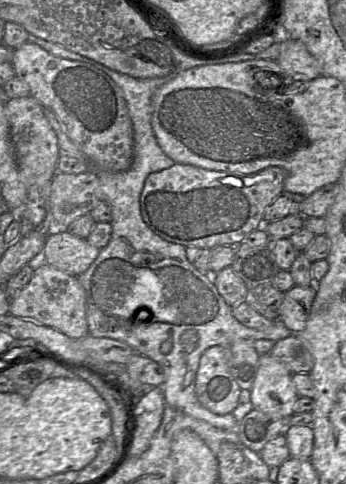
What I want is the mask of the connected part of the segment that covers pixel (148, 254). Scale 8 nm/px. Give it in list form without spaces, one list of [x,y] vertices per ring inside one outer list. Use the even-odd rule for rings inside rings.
[[[38,37],[38,43],[41,48],[45,49],[47,52],[60,57],[60,58],[65,58],[65,59],[70,59],[70,60],[76,60],[76,61],[81,61],[87,64],[90,64],[99,70],[103,71],[106,73],[121,89],[122,94],[124,96],[124,99],[126,101],[126,105],[129,111],[129,115],[132,121],[133,125],[133,139],[134,139],[134,154],[133,154],[133,161],[130,166],[130,168],[126,171],[122,172],[109,172],[109,171],[98,171],[101,186],[102,186],[102,191],[104,193],[104,201],[108,202],[111,206],[112,209],[112,221],[110,222],[112,225],[112,236],[111,239],[103,249],[100,250],[98,257],[95,259],[95,261],[91,264],[91,266],[82,274],[78,276],[78,280],[81,283],[81,285],[84,288],[85,291],[85,297],[86,297],[86,320],[87,320],[87,326],[88,326],[88,331],[89,334],[93,337],[96,338],[111,338],[115,339],[121,342],[126,343],[129,345],[131,348],[133,348],[136,353],[140,353],[155,362],[157,362],[164,370],[165,373],[165,382],[163,383],[163,393],[166,401],[166,405],[171,406],[173,408],[176,408],[177,410],[180,410],[196,419],[203,420],[219,429],[223,430],[232,430],[233,428],[237,427],[238,422],[236,421],[233,413],[225,414],[225,415],[217,415],[209,411],[208,409],[204,408],[199,400],[197,399],[196,393],[195,393],[195,380],[196,380],[196,374],[199,368],[199,363],[200,363],[200,358],[202,354],[205,352],[206,349],[212,347],[212,346],[228,346],[231,343],[233,343],[237,339],[250,339],[250,340],[258,340],[258,339],[267,339],[267,340],[272,340],[274,342],[281,340],[283,338],[289,337],[293,335],[294,333],[289,330],[283,322],[281,321],[274,321],[274,324],[267,328],[266,330],[257,330],[254,328],[249,328],[242,323],[240,323],[232,314],[232,308],[226,303],[224,298],[220,295],[218,292],[216,286],[214,283],[212,283],[206,274],[203,274],[199,270],[197,270],[194,265],[188,261],[187,256],[186,256],[186,247],[181,245],[181,244],[175,244],[168,242],[164,239],[162,239],[160,236],[158,236],[155,232],[152,231],[152,229],[144,222],[142,215],[141,215],[141,210],[140,210],[140,196],[141,192],[144,187],[144,182],[147,178],[147,176],[153,172],[158,172],[167,168],[172,167],[176,162],[172,160],[170,157],[168,157],[161,147],[159,146],[157,139],[155,137],[154,131],[152,129],[152,114],[153,114],[153,107],[152,107],[152,97],[155,91],[164,85],[166,82],[171,80],[173,77],[175,77],[178,73],[176,72],[171,72],[166,76],[163,77],[156,77],[156,78],[134,78],[131,77],[127,74],[123,74],[121,72],[118,72],[116,70],[113,70],[96,60],[93,60],[89,57],[83,56],[81,54],[78,54],[76,52],[70,51],[67,48],[51,42],[44,40],[42,38]],[[171,340],[172,342],[172,349],[168,354],[163,354],[160,351],[160,346],[163,342]]]

